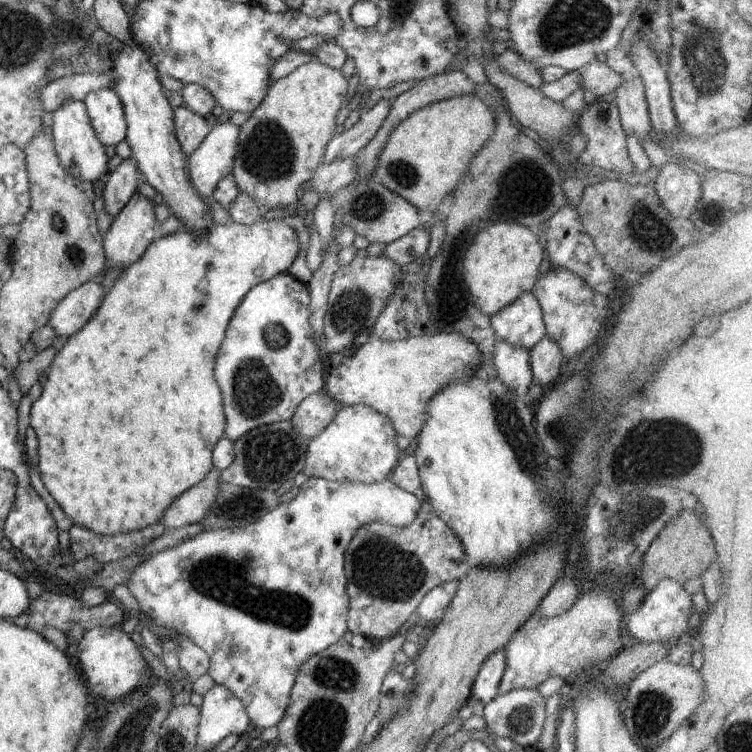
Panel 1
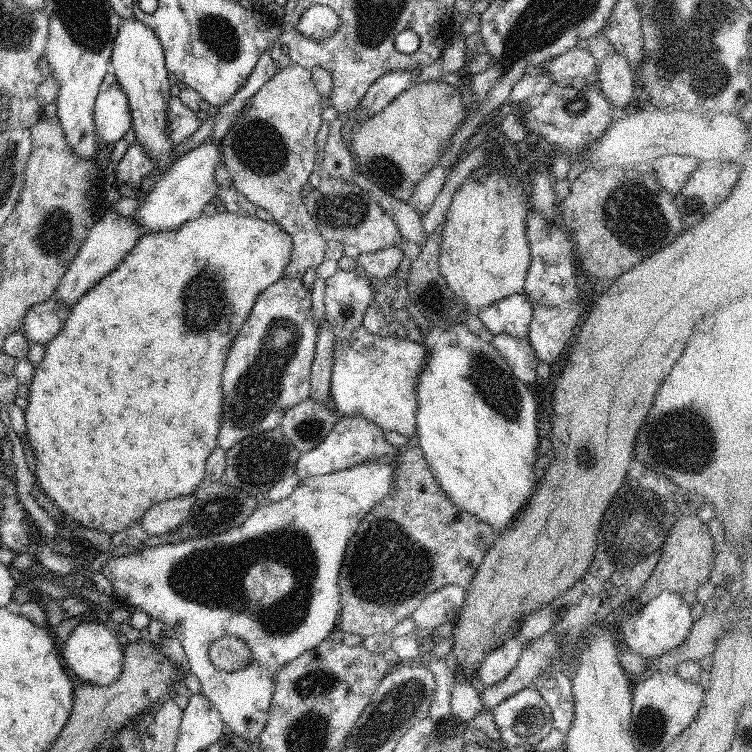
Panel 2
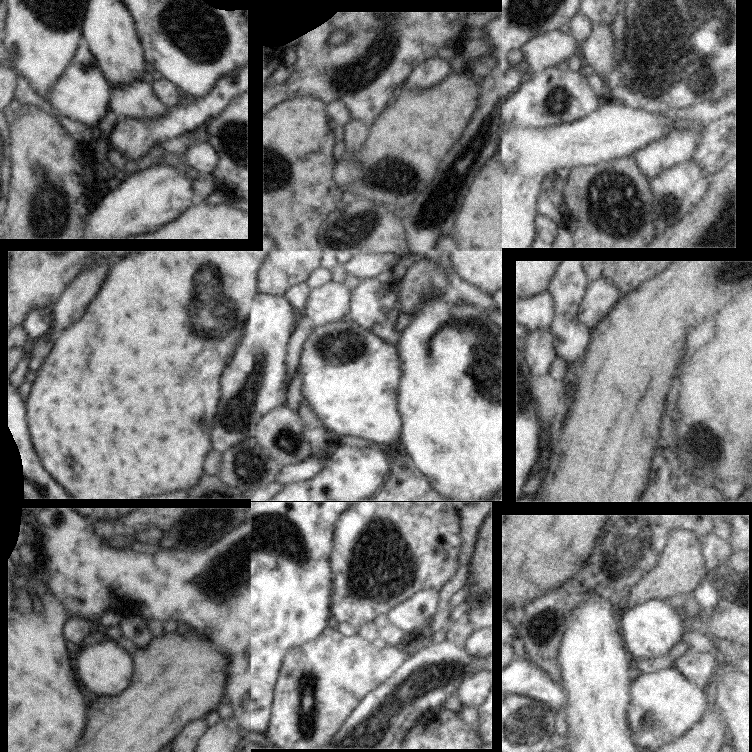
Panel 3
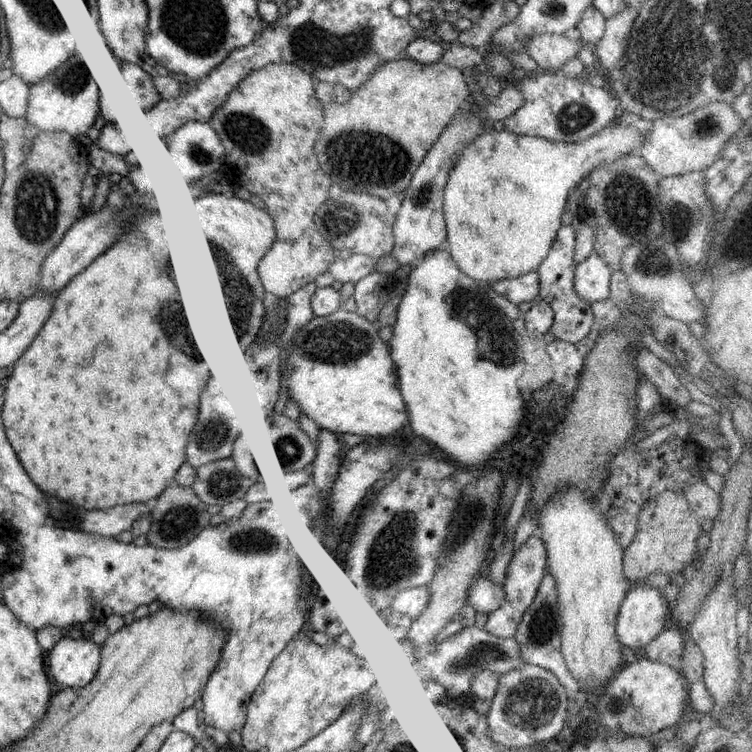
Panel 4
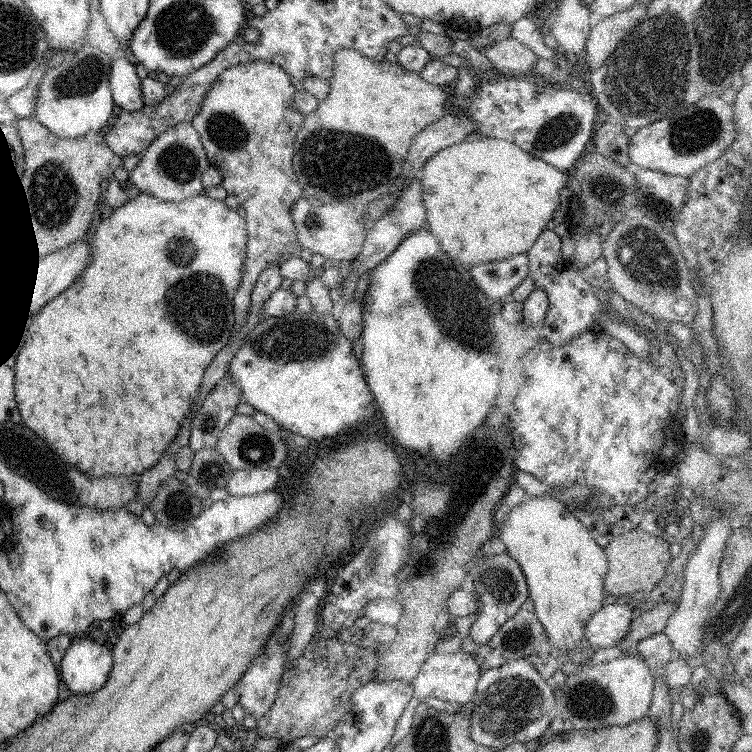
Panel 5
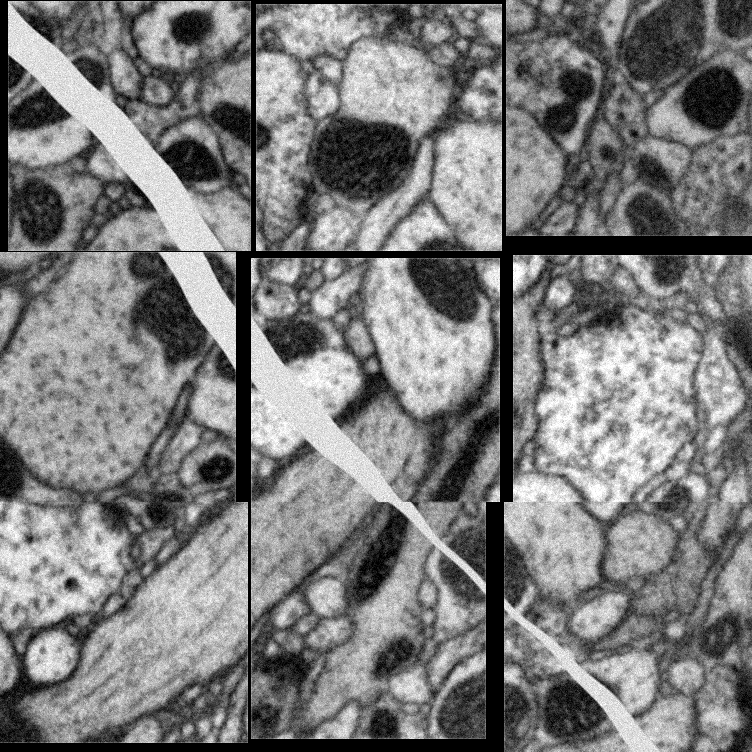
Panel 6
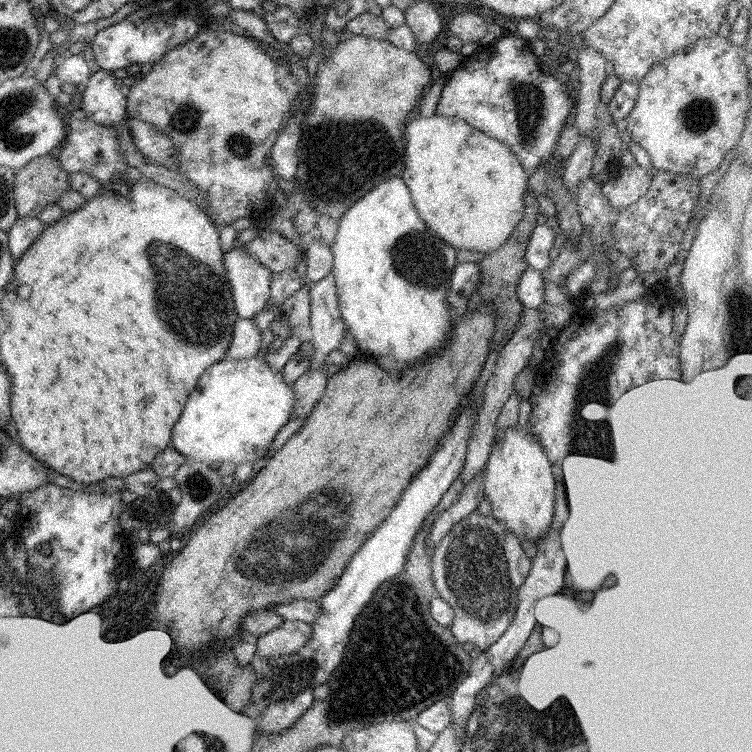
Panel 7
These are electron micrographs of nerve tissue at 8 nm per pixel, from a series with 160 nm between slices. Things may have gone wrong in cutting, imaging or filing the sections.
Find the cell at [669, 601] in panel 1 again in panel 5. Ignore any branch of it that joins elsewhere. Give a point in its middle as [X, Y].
[609, 624]

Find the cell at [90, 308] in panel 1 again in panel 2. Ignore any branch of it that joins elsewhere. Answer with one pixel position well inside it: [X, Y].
[42, 322]

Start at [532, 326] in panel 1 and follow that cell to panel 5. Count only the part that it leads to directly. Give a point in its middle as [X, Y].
[498, 280]

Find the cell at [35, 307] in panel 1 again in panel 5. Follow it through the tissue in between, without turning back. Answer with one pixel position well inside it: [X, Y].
[60, 189]

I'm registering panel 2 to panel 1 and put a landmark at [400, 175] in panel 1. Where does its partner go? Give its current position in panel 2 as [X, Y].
[391, 179]

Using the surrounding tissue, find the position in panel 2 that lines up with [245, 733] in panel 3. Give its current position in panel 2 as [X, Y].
[217, 727]

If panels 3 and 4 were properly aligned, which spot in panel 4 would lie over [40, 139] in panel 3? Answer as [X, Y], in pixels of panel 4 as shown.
[37, 151]

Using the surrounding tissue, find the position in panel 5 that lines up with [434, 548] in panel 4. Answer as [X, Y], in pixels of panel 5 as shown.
[421, 566]

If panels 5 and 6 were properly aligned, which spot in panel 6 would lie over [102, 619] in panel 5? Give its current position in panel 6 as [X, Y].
[79, 612]

